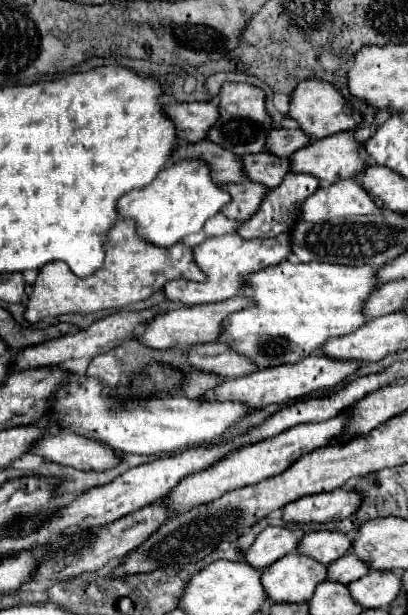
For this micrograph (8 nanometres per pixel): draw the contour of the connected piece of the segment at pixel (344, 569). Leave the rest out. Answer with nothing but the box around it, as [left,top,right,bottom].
[328,553,370,583]

